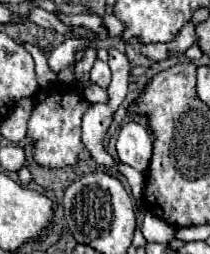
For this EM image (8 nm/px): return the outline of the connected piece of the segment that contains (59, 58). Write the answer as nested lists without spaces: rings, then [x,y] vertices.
[[[67,38],[61,46],[57,46],[57,48],[51,52],[51,56],[47,58],[47,64],[49,64],[51,72],[59,72],[59,70],[67,68],[67,66],[73,62],[73,54],[75,54],[77,50],[81,50],[83,44],[85,44],[85,42],[79,40],[79,38]]]

